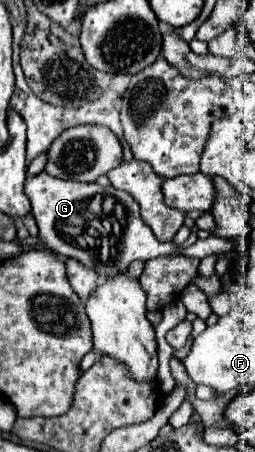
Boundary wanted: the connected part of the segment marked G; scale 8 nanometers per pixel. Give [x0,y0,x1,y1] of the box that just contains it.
[24,173,236,277]

